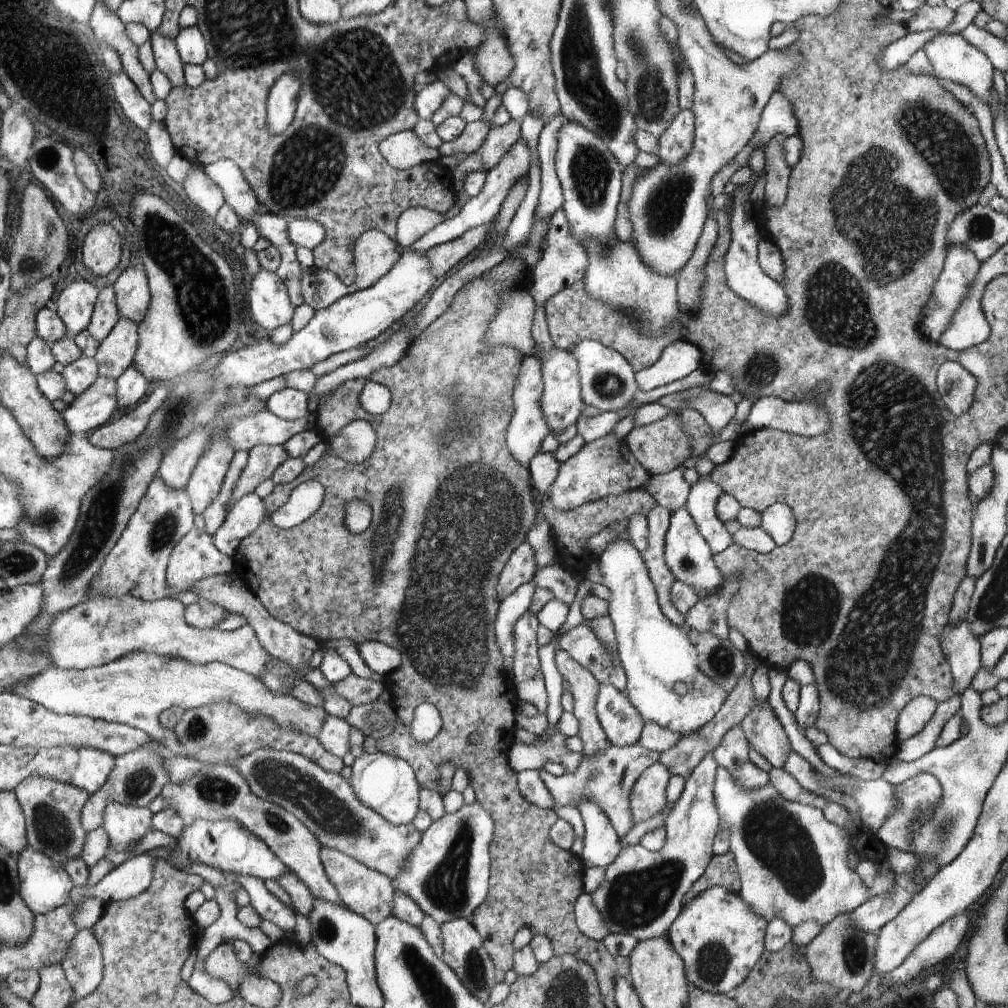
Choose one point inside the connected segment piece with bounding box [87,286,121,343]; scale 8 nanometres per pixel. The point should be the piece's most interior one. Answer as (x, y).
(105, 315)

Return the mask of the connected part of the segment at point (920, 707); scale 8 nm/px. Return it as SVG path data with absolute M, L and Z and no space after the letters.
M928 696L913 698L904 706L898 716L895 726L897 744L902 744L904 740L920 734L937 708L937 702Z

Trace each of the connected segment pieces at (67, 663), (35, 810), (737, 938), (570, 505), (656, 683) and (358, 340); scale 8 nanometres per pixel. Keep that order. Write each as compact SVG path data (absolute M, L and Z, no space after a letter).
M93 594L74 608L60 612L50 630L48 646L54 667L84 670L108 664L128 652L154 652L166 658L182 658L190 664L208 664L214 661L227 664L250 676L258 678L270 668L270 656L254 629L245 624L235 631L218 629L199 630L186 624L185 605L178 599L164 597L155 601L143 601L137 597L108 598Z
M30 776L16 786L14 794L24 812L27 842L32 850L46 854L62 868L70 858L81 858L88 868L104 860L110 844L106 830L100 826L96 830L86 832L80 820L82 807L91 796L86 790L80 790L72 784L56 782L51 778Z
M713 886L681 908L667 937L682 958L688 982L698 990L726 995L746 980L760 960L767 926L766 920L754 914L738 894L728 892L724 886Z
M610 433L586 443L576 456L560 464L558 476L550 487L548 500L554 504L556 510L566 512L595 500L643 489L648 480L650 474L634 458L625 441Z
M620 534L606 546L606 550L600 556L594 559L598 560L604 586L610 590L610 600L607 601L608 615L613 622L620 662L627 678L624 694L644 721L656 722L681 736L696 732L718 714L728 694L698 668L698 652L693 641L689 639L689 633L662 614L644 559L632 541Z
M409 250L372 288L354 292L337 300L332 306L318 309L309 323L295 332L286 344L276 346L272 339L256 345L228 352L214 368L214 382L218 386L253 387L286 373L312 368L333 354L366 345L368 340L378 338L390 326L410 312L428 293L436 281L424 252Z

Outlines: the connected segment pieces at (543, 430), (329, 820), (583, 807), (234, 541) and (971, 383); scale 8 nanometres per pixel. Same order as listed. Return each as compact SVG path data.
M524 355L522 368L520 368L520 374L516 378L516 386L514 386L514 392L512 392L514 412L512 412L512 420L510 420L510 426L507 430L507 446L510 454L524 468L528 468L530 461L540 451L544 439L553 434L552 430L548 428L548 422L546 422L542 408L540 408L542 392L544 392L544 382L540 372L539 360L534 355L531 357Z
M263 748L254 752L240 756L240 758L231 764L226 762L224 766L232 766L232 770L236 770L248 784L248 788L252 790L252 794L256 794L262 800L268 800L272 804L277 804L280 808L284 808L291 812L302 824L316 837L321 848L330 848L339 850L344 854L354 858L358 862L370 867L370 870L381 872L394 879L400 874L400 868L406 864L412 848L416 848L420 844L420 834L414 824L406 824L406 826L394 826L388 820L384 820L377 812L371 808L366 808L356 798L352 785L348 784L348 780L342 774L332 774L322 770L318 764L314 764L312 760L304 758L299 754L291 752L280 752L271 748Z
M584 798L577 806L584 822L584 847L580 856L587 868L610 866L623 849L617 832L596 802Z
M246 494L230 508L222 526L212 535L216 550L233 557L242 540L264 522L266 506L256 494Z
M946 361L938 369L936 382L941 400L954 416L961 416L969 410L977 387L973 374L957 362Z

